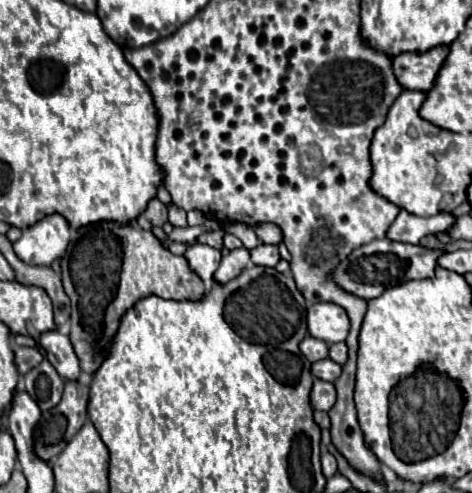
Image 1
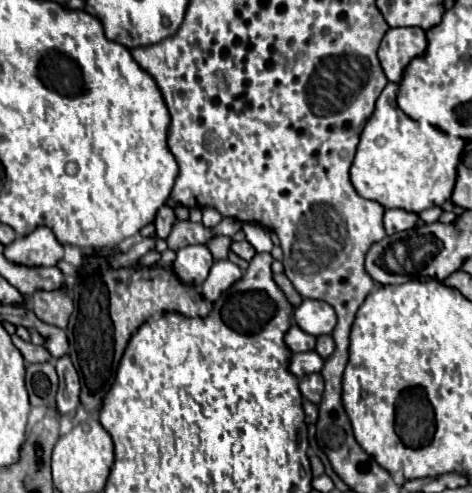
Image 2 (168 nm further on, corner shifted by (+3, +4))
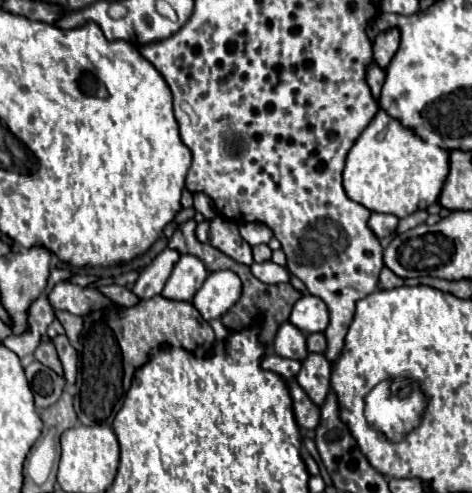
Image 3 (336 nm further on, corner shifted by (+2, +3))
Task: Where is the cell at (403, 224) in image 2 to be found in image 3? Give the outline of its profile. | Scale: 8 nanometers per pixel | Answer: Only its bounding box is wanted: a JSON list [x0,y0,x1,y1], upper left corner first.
[369,213,397,239]

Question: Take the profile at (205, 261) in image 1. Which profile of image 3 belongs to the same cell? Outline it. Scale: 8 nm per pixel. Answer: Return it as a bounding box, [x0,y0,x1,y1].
[161,255,207,301]

